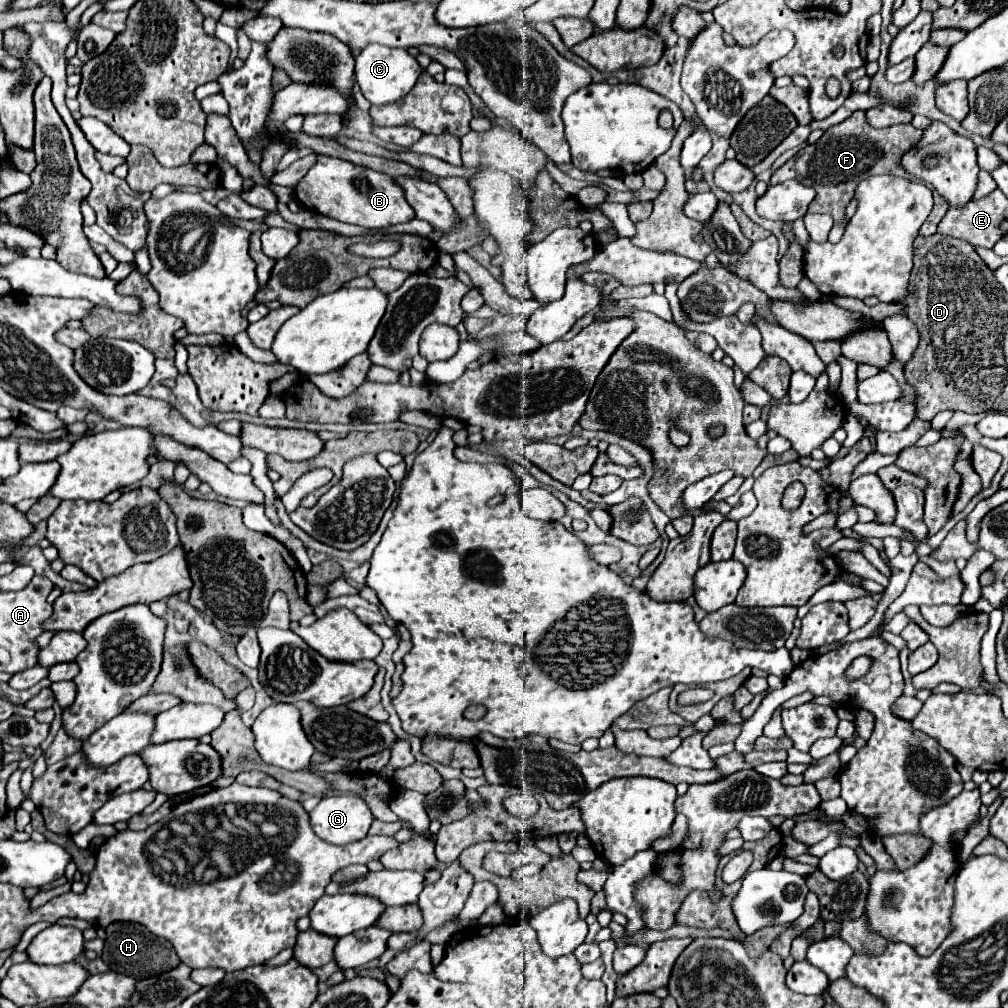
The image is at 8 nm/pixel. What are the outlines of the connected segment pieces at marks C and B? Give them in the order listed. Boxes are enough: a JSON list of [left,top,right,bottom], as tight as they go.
[[355,43,423,105],[295,155,415,227]]

